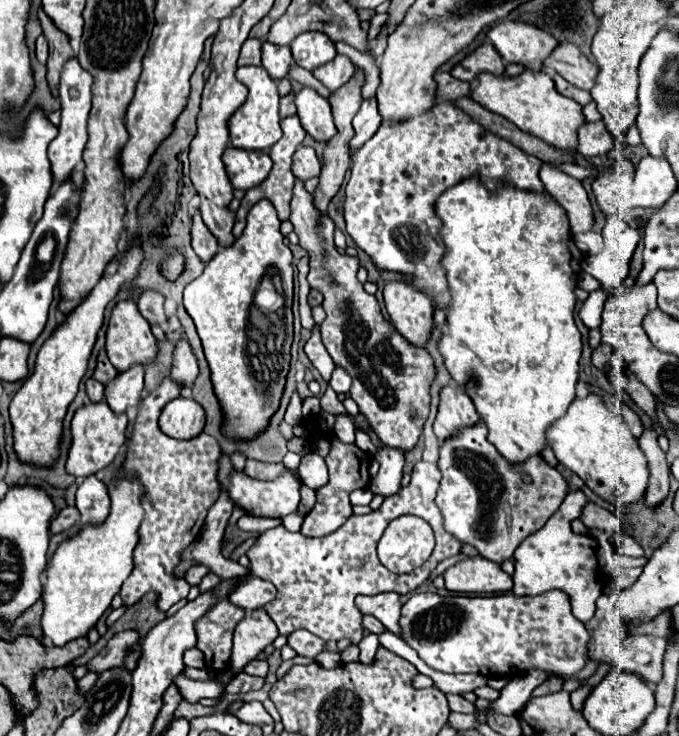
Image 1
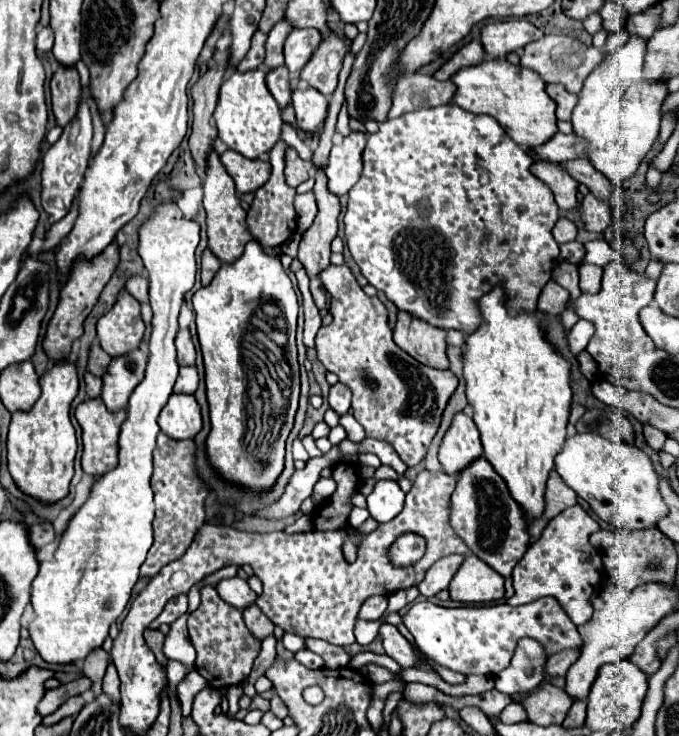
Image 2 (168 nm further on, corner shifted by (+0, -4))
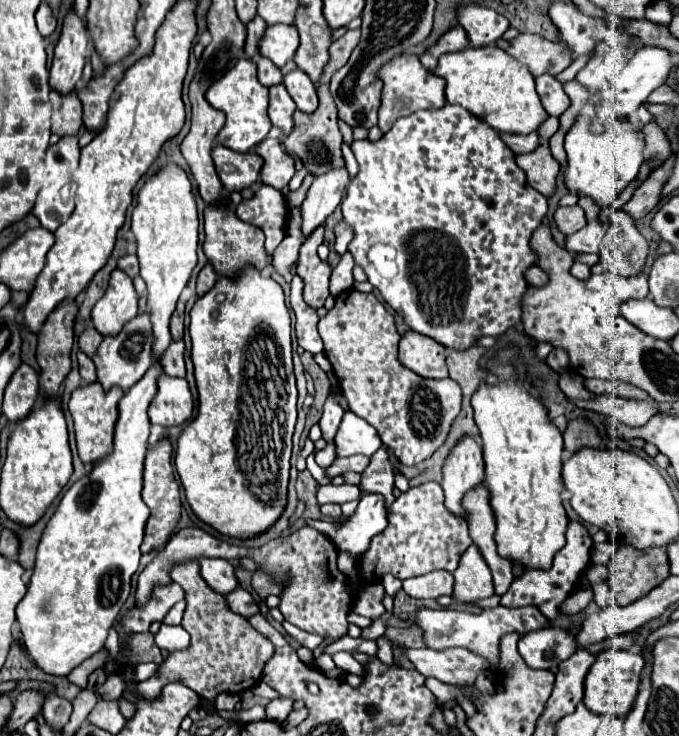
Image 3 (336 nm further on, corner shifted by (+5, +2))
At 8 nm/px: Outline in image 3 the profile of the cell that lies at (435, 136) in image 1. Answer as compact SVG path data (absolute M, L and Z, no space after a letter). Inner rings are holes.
M446 102L442 108L418 110L410 116L398 118L394 126L376 142L370 142L368 138L354 140L352 152L358 162L358 174L350 180L346 188L346 198L340 204L344 222L354 230L354 238L348 244L348 252L354 256L356 264L362 266L362 270L368 276L368 282L374 288L378 288L382 298L404 318L406 326L424 336L434 338L436 342L442 342L444 346L458 350L466 350L468 346L472 346L478 336L500 336L510 326L516 326L522 320L520 302L528 290L524 272L536 266L538 260L536 250L532 250L530 246L530 238L548 212L548 198L528 184L524 170L516 164L516 154L502 142L500 132L492 128L488 122L472 116L462 106L452 106Z

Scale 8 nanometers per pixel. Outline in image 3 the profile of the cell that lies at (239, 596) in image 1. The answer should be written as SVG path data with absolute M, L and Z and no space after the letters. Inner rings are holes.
M200 558L200 574L206 580L206 584L222 596L226 596L238 588L238 578L234 574L234 566L228 560Z

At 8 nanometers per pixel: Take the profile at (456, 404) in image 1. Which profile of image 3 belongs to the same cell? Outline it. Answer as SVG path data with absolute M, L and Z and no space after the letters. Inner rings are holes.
M464 434L454 448L448 452L442 466L442 488L446 494L446 506L452 514L464 518L462 496L484 480L484 462L482 450L472 438L472 434Z

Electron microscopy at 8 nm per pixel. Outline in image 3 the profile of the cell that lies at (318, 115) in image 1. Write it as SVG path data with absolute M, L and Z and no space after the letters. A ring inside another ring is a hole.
M294 70L288 76L284 76L284 86L290 94L290 98L296 102L300 112L314 112L318 108L318 96L312 80L302 70Z

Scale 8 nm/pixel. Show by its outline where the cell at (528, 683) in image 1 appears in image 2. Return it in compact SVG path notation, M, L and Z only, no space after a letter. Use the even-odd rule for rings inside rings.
M573 648L573 650L565 650L565 652L557 652L553 656L549 656L547 660L547 678L551 676L565 676L565 672L569 670L569 666L577 660L581 648Z

